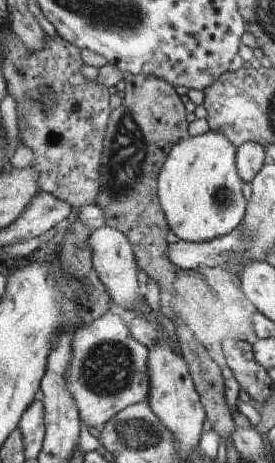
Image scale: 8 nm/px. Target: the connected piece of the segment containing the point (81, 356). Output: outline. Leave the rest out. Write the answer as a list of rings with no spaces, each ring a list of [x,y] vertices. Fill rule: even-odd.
[[[109,312],[102,318],[96,319],[96,322],[90,326],[83,329],[78,328],[75,332],[74,358],[67,373],[67,379],[69,380],[69,391],[78,403],[81,420],[86,427],[93,426],[101,430],[104,428],[104,424],[125,408],[149,400],[149,348],[133,337],[128,322],[122,320],[121,317]]]

